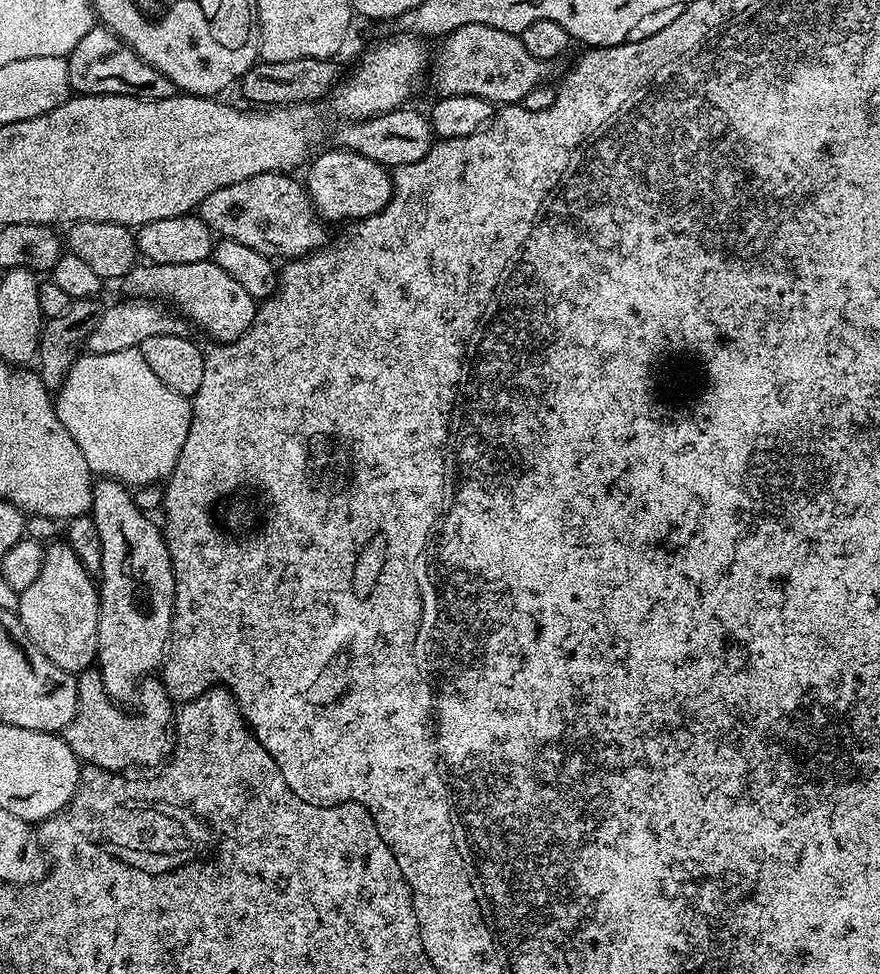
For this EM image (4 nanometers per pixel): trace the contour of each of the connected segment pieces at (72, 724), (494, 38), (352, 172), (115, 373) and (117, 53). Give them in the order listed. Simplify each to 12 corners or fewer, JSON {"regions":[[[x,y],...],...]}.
{"regions":[[[99,671],[79,673],[62,735],[85,765],[120,774],[174,747],[163,679],[140,681],[133,716]],[[462,26],[430,64],[437,97],[519,104],[549,79],[519,35]],[[332,146],[307,165],[321,220],[365,220],[390,202],[392,172]],[[139,348],[88,352],[55,393],[97,477],[167,481],[191,399]],[[108,28],[66,57],[73,93],[161,100],[177,95]]]}

